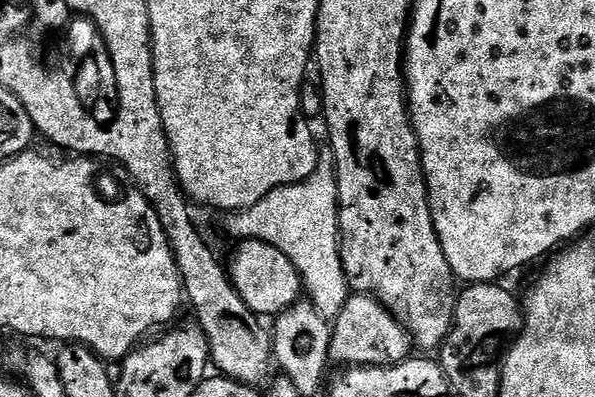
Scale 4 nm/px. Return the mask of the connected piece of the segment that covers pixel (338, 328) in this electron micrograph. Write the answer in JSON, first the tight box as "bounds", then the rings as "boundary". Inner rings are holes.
{"bounds":[329,294,411,368],"boundary":[[[353,294],[343,310],[332,321],[329,359],[334,365],[355,368],[390,368],[410,359],[411,337],[409,331],[390,314],[375,297],[368,294]]]}

